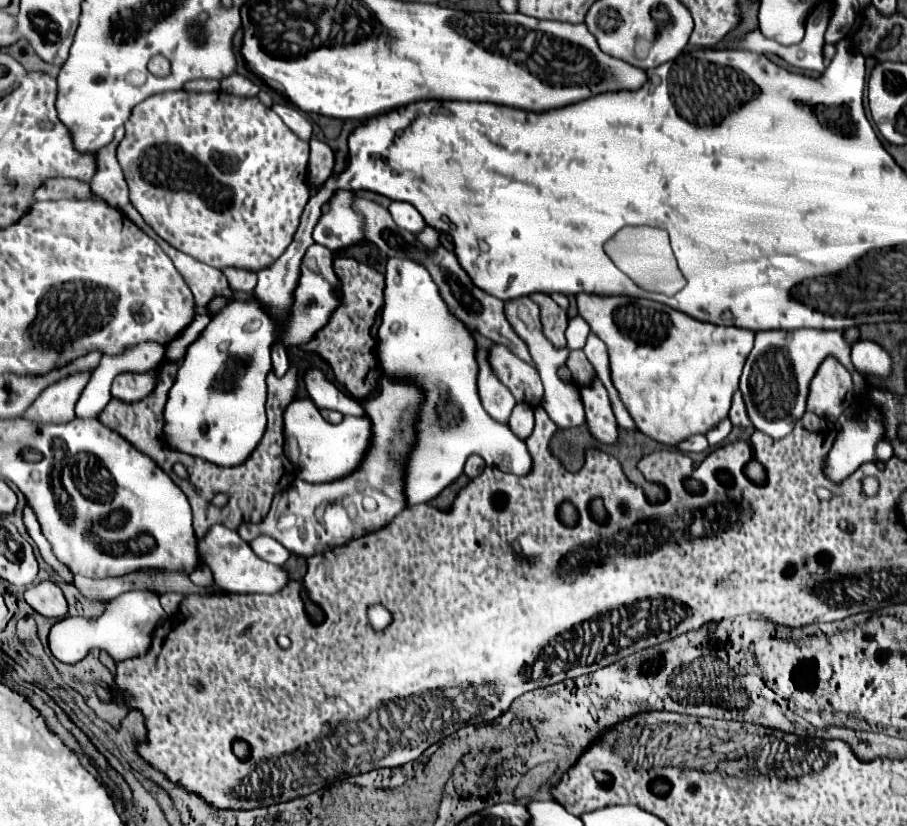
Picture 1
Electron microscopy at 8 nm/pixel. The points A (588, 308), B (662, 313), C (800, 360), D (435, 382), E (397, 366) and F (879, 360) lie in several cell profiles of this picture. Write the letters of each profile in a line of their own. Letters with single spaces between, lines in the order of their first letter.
A B
C
D E
F

